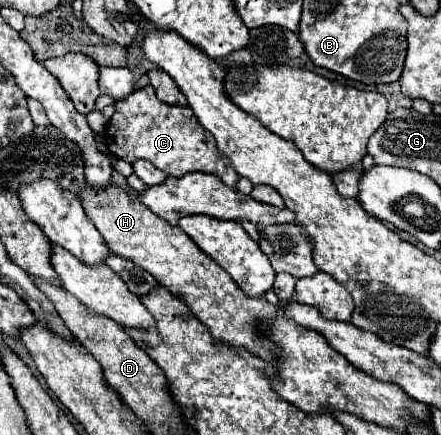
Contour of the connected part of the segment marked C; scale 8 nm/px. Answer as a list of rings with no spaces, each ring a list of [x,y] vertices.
[[[151,86],[137,90],[131,94],[131,98],[115,102],[115,114],[109,120],[105,144],[115,158],[121,158],[129,164],[135,160],[149,160],[169,176],[209,172],[219,176],[227,186],[235,186],[239,180],[239,174],[233,170],[231,162],[227,162],[227,158],[215,150],[211,134],[207,134],[207,130],[195,122],[193,110],[189,106],[169,106],[159,102]]]

